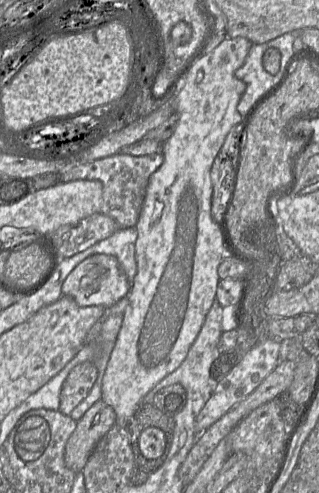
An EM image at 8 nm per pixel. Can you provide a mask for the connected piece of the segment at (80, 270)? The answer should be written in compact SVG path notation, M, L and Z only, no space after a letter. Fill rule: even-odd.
M93 254L80 262L62 284L62 294L72 298L80 306L109 308L130 291L130 282L115 256Z

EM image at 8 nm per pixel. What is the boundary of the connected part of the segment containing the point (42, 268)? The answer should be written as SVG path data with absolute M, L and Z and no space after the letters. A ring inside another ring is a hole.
M33 244L8 256L1 281L10 291L24 293L42 280L49 265L50 259L45 251Z

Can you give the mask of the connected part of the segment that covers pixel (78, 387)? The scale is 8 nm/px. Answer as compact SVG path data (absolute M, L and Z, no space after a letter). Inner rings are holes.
M92 362L76 365L62 385L59 411L69 416L71 411L87 397L97 376L98 370Z

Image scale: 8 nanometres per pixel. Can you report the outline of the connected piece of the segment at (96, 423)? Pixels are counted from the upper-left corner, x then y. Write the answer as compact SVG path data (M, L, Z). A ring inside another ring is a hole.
M99 400L77 421L64 451L65 465L75 473L85 467L98 442L117 423L117 417L107 403Z

